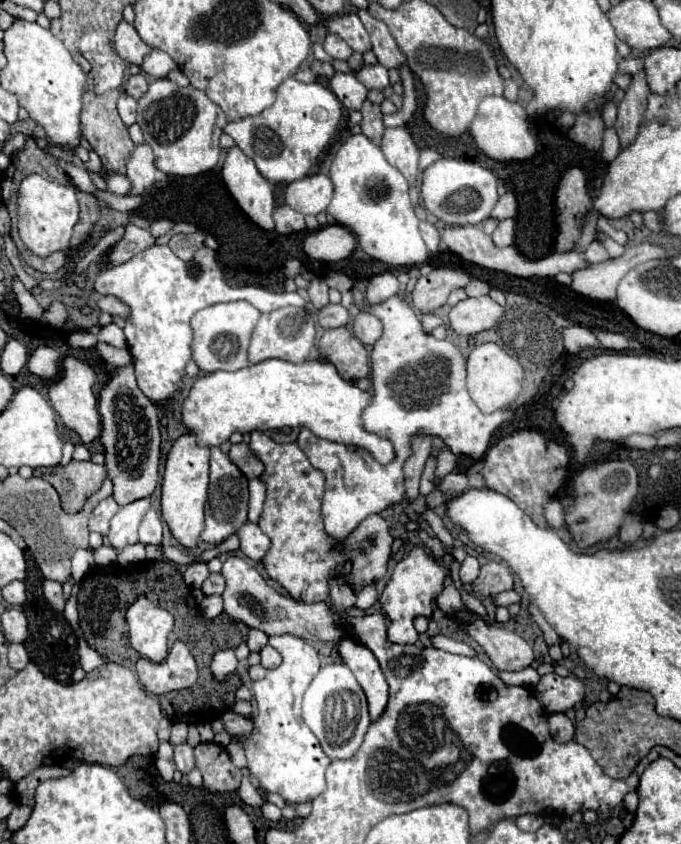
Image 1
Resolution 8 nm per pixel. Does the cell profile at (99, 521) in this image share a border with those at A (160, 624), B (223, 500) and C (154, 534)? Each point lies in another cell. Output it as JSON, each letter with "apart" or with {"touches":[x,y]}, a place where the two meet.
{"A":"apart","B":"apart","C":"apart"}

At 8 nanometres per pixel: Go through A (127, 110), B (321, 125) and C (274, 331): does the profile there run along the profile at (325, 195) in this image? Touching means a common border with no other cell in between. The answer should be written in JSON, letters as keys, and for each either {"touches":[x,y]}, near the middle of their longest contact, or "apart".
{"A":"apart","B":{"touches":[297,180]},"C":"apart"}

